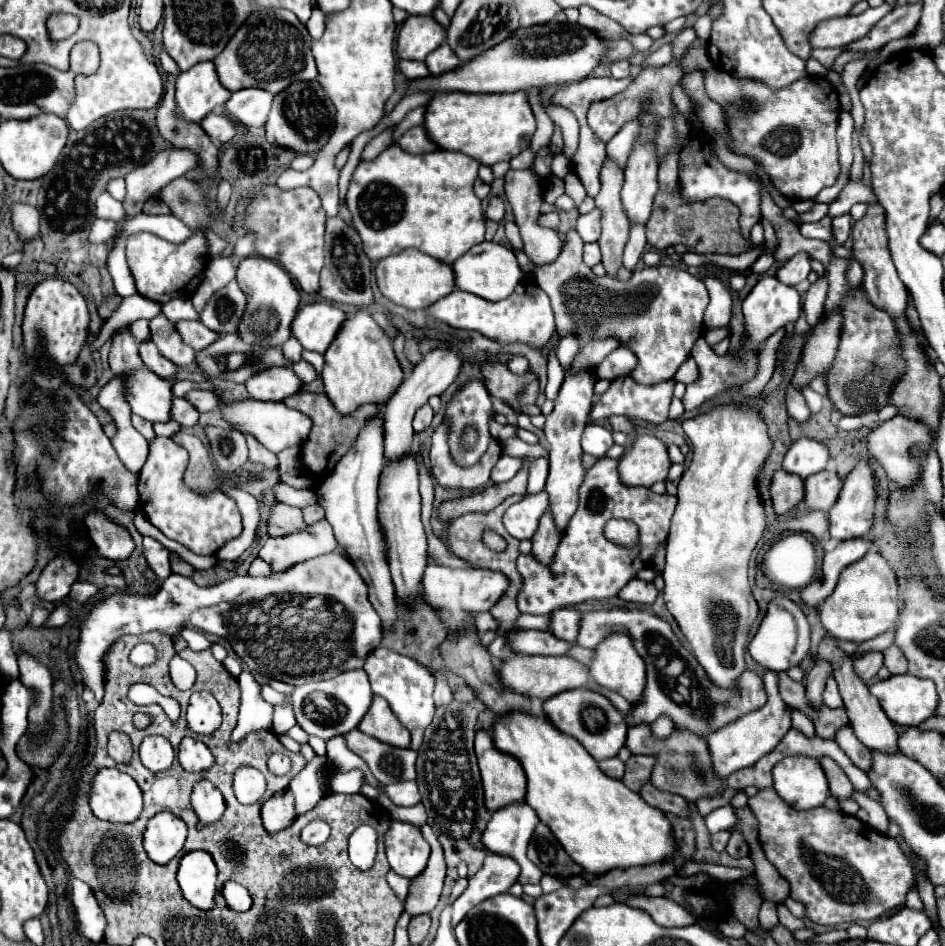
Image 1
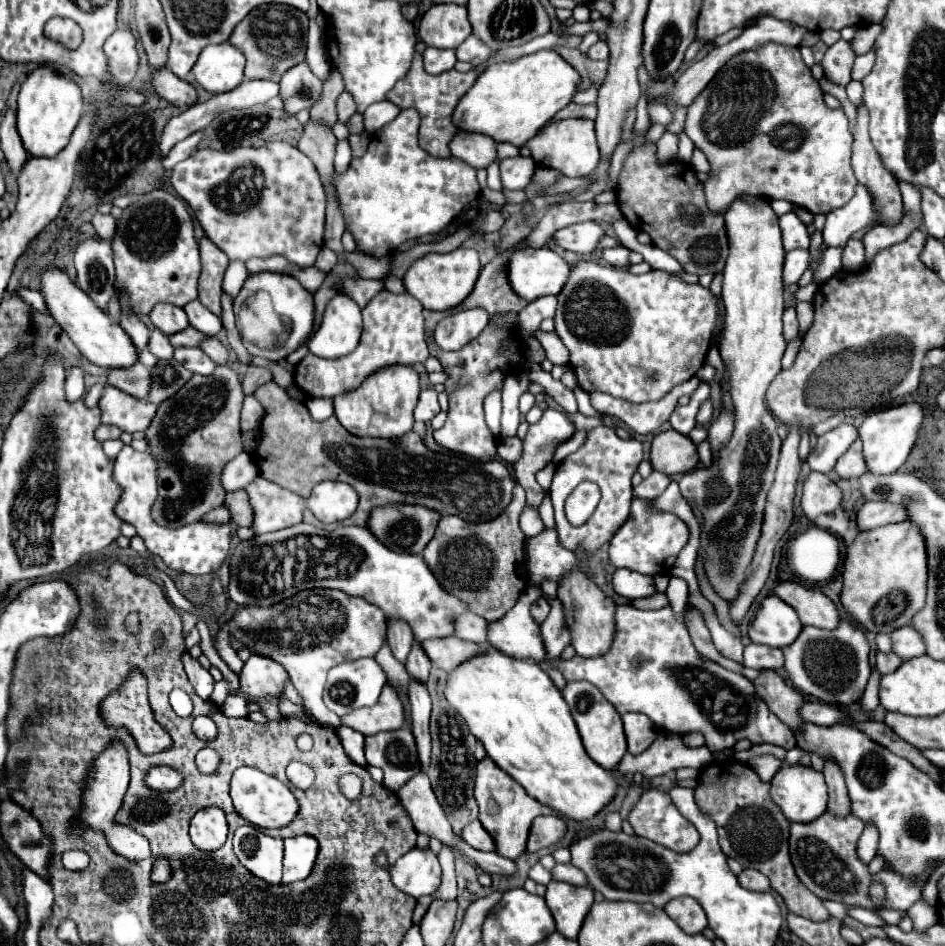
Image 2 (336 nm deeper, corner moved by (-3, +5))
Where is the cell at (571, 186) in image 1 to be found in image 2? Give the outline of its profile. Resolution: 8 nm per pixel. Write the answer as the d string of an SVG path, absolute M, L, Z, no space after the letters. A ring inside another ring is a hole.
M593 260L571 264L569 278L557 296L555 332L571 354L571 366L585 392L597 390L615 398L639 402L661 400L673 386L693 378L703 366L719 320L719 300L701 284L687 284L663 270L635 276L627 268L603 266Z

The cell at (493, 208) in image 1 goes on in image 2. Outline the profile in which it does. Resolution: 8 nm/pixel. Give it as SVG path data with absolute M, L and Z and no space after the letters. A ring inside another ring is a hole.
M507 158L499 162L501 168L501 182L503 190L525 190L527 184L531 182L531 176L537 168L533 158Z

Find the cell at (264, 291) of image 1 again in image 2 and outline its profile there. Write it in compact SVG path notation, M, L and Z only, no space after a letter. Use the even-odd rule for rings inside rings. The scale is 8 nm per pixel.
M251 274L237 294L233 310L241 340L267 350L267 358L271 360L283 360L297 350L313 328L313 294L289 274Z

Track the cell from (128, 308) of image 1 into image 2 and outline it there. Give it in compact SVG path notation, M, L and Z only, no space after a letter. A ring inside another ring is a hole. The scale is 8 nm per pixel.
M78 367L71 368L65 384L66 398L69 402L81 399L85 394L84 373Z

